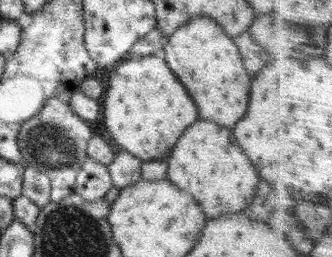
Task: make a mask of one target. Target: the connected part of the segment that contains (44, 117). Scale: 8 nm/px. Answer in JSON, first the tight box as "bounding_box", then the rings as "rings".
{"bounding_box":[17,98,94,202],"rings":[[[59,98],[45,100],[41,112],[22,124],[17,135],[19,152],[25,158],[27,166],[45,173],[51,181],[50,201],[57,202],[73,193],[77,173],[88,159],[87,147],[93,138],[94,126],[80,119],[69,104]]]}

